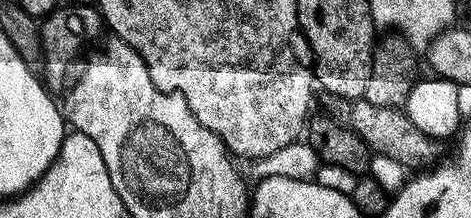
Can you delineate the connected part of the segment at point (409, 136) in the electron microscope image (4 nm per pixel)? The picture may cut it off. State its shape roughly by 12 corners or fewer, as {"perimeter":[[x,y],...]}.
{"perimeter":[[321,93],[327,117],[405,168],[437,161],[437,141],[401,109]]}

